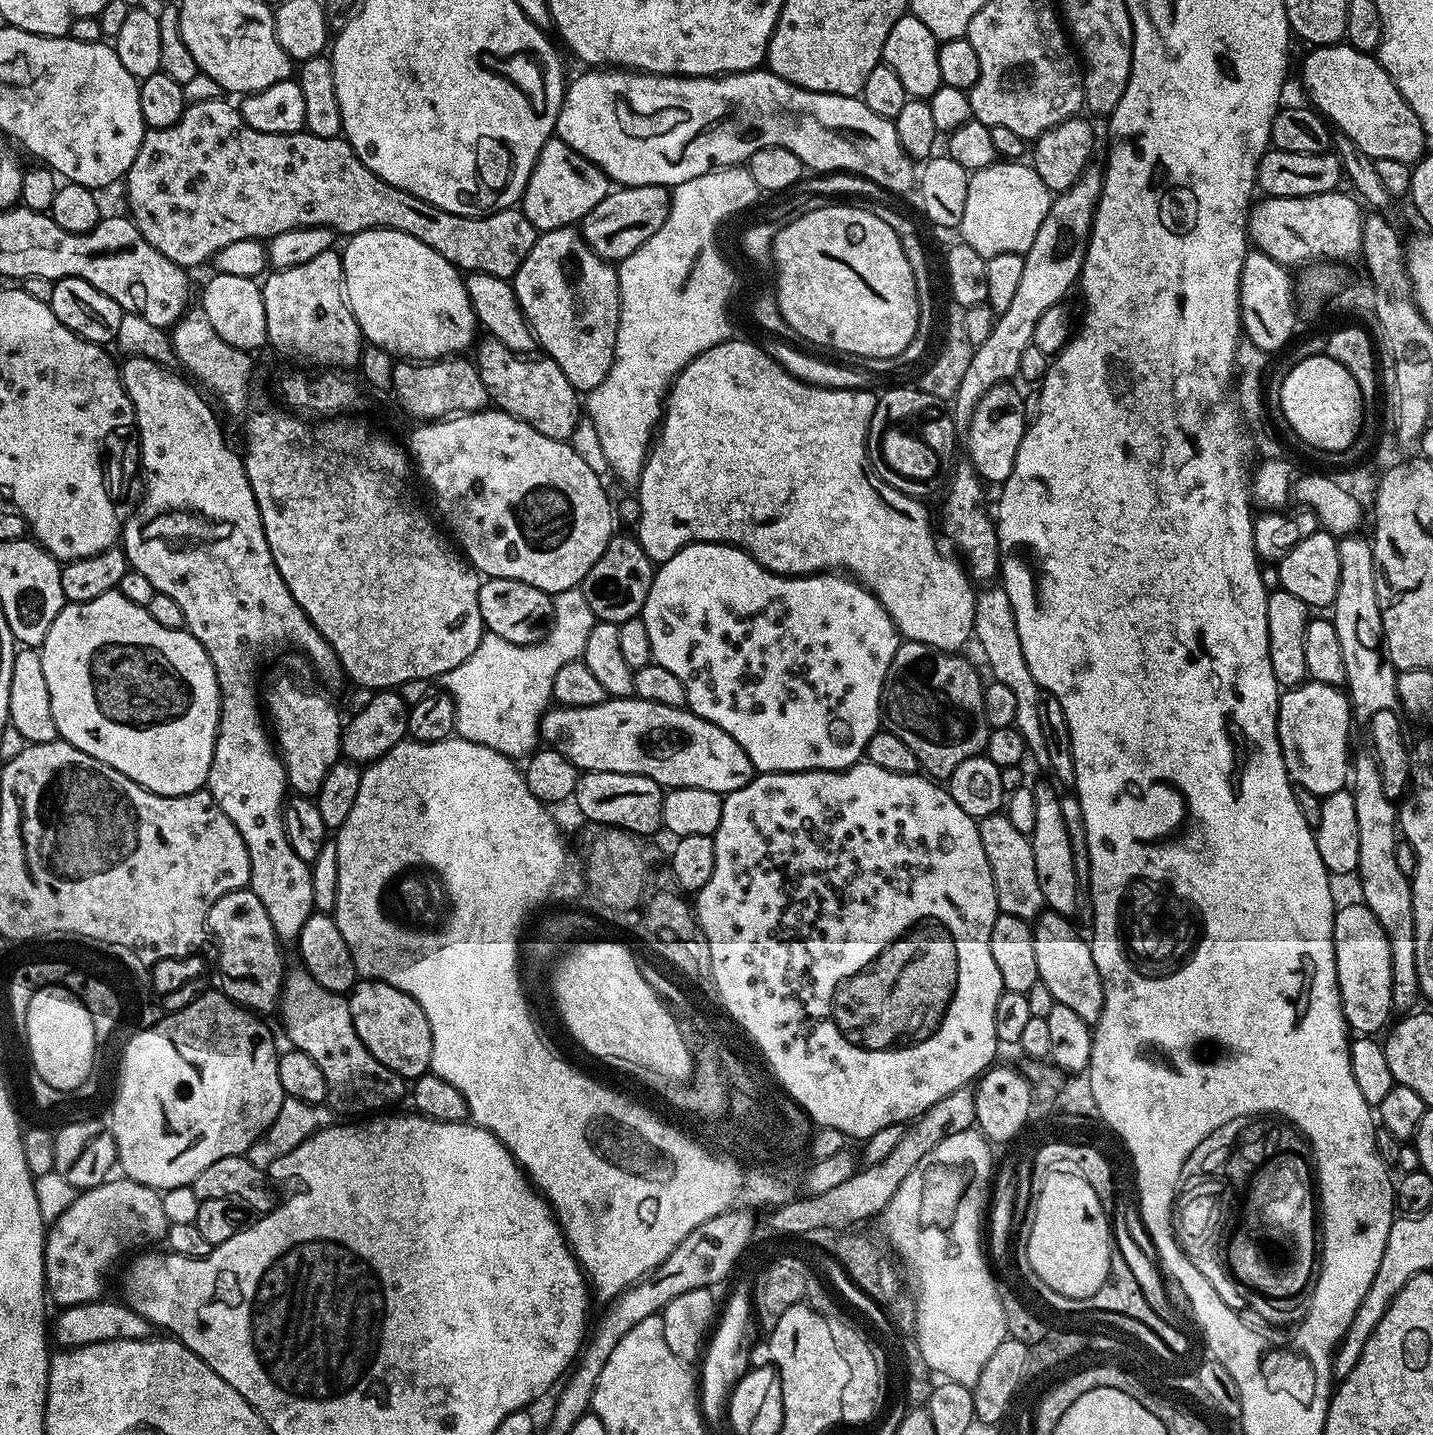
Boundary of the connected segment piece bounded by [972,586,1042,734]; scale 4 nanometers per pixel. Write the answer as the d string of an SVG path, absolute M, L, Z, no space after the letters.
M988 586L985 592L981 591L976 597L976 609L974 610L974 626L972 634L975 643L980 643L984 651L984 660L988 663L991 679L998 682L1006 682L1013 691L1018 714L1014 727L1025 734L1039 733L1038 726L1038 698L1041 687L1037 684L1034 674L1030 674L1030 666L1026 666L1026 654L1022 654L1022 642L1018 638L1018 626L1014 618L1014 606L1010 606L1010 594L1006 594L1003 586Z

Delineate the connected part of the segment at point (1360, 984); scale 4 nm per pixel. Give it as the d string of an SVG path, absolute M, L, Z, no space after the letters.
M1341 903L1336 909L1336 921L1332 927L1332 941L1336 947L1336 981L1340 987L1340 1009L1344 1012L1344 1023L1353 1033L1376 1034L1394 1016L1393 953L1388 952L1388 936L1380 925L1383 924L1381 917L1367 903L1359 903Z

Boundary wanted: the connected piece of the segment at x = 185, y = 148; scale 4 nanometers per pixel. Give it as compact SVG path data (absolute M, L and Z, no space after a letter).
M215 98L189 103L180 120L172 126L148 128L142 146L138 146L138 158L134 158L128 171L127 184L127 211L142 238L185 270L193 270L207 260L209 263L218 250L230 246L230 242L267 242L292 228L331 228L337 234L389 228L410 234L418 238L418 242L426 242L426 246L438 250L442 258L465 273L485 272L511 281L538 235L530 218L526 218L519 207L474 216L450 214L375 176L343 138L318 138L306 130L290 134L259 132L240 117L235 103L227 104Z

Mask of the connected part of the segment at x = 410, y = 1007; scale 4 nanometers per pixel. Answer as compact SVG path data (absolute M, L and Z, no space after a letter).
M360 978L347 993L347 997L350 1018L354 1022L358 1038L362 1038L362 1046L366 1046L366 1050L370 1050L370 1054L374 1054L374 1058L382 1062L382 1066L405 1078L422 1076L431 1069L430 1022L426 1022L422 1006L418 1006L418 1002L410 998L410 994L381 980Z

